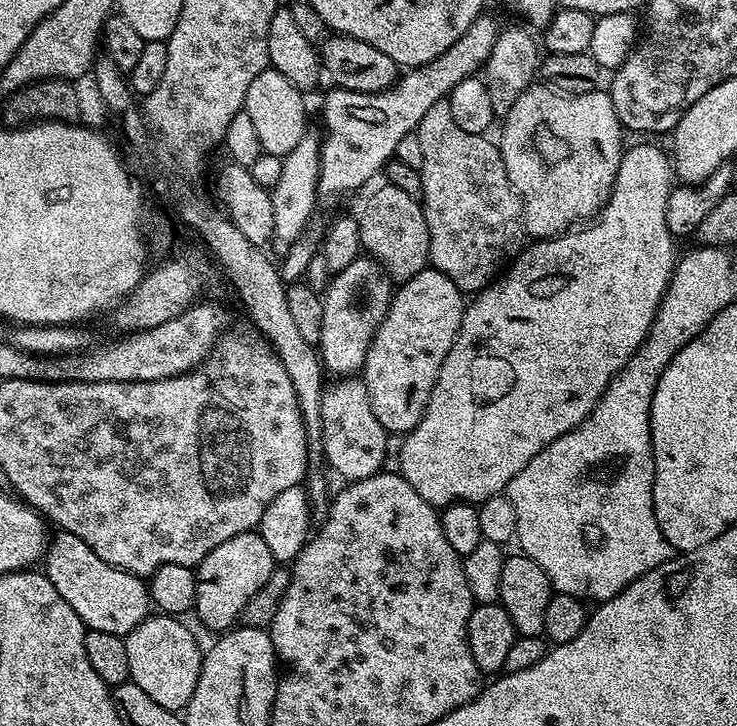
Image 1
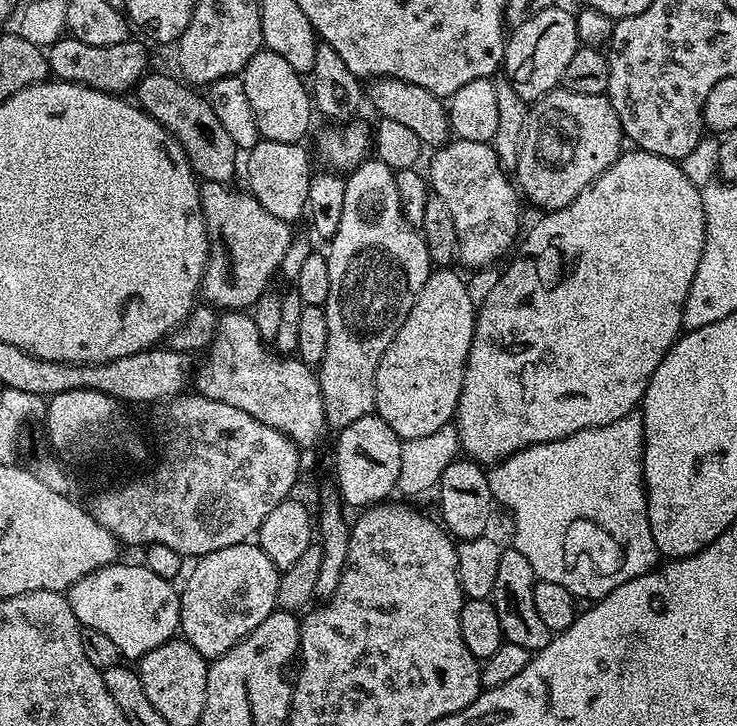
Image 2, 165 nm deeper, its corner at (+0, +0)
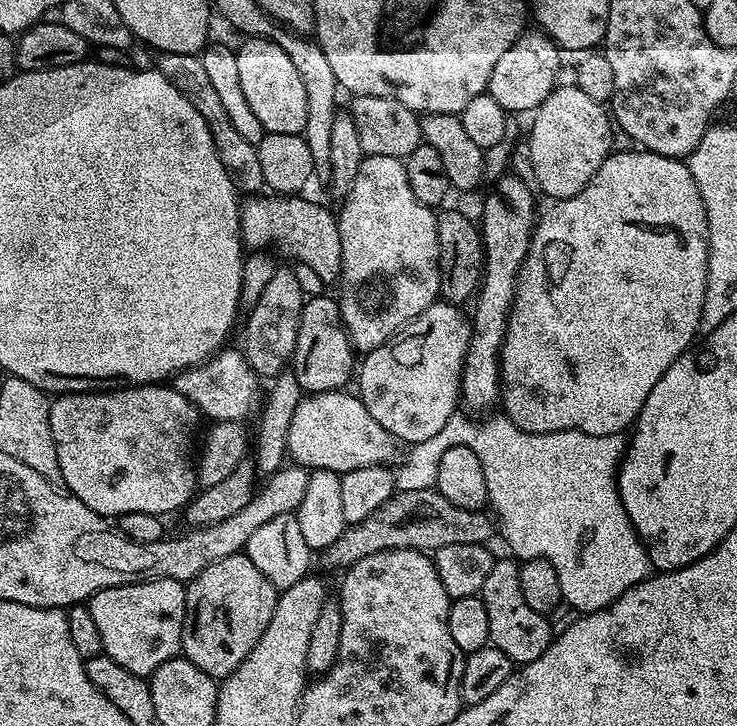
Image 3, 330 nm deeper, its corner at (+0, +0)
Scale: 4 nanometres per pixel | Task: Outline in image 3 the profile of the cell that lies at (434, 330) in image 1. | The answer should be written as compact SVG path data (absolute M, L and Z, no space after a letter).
M437 302L427 308L422 315L415 316L405 328L378 346L373 352L367 353L358 364L358 395L361 402L370 410L370 418L378 422L397 441L411 446L418 442L426 442L442 426L448 424L450 417L457 415L460 404L460 379L464 369L464 359L468 344L472 341L472 325L463 307L445 302Z

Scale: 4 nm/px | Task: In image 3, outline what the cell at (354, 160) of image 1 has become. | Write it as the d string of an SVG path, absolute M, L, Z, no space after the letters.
M277 267L266 284L260 300L249 309L242 351L247 363L259 377L274 378L282 372L296 350L298 322L306 297L291 268Z

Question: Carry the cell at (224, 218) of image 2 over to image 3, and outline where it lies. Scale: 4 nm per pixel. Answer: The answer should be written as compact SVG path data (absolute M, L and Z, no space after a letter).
M254 196L245 199L242 204L243 216L240 222L240 234L245 249L268 250L271 244L284 256L289 256L296 264L310 266L325 286L339 281L342 270L342 238L337 217L328 208L306 200L304 196Z

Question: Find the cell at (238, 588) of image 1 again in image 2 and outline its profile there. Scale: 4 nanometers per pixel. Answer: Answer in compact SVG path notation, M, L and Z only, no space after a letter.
M245 542L214 550L195 561L180 592L179 635L198 650L204 659L217 660L246 634L250 634L271 612L277 611L281 569L266 558L259 543Z

